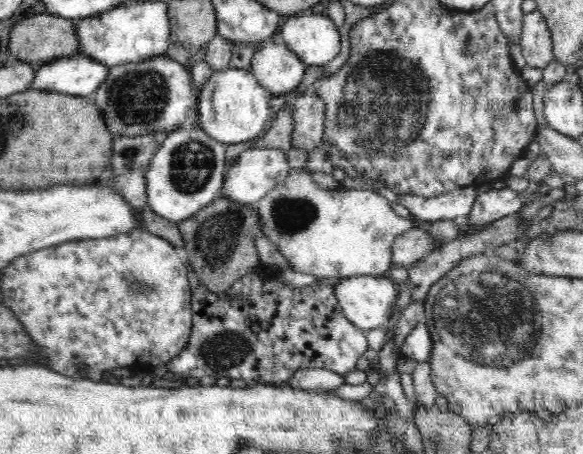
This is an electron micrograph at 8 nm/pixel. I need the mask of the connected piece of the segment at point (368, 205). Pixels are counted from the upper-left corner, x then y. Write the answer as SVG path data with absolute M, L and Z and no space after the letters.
M306 169L301 170L292 170L282 184L278 184L277 187L274 187L272 191L268 192L266 196L263 196L257 203L254 203L254 208L257 209L259 216L261 217L262 236L268 238L272 244L276 245L276 248L280 251L280 254L286 258L286 262L289 264L289 270L294 272L303 272L304 274L312 274L312 276L317 276L317 278L338 278L345 279L348 277L353 277L356 275L368 275L375 277L382 277L384 272L389 268L392 268L392 246L394 240L397 236L400 236L403 232L409 231L411 228L414 228L413 222L408 218L403 218L391 209L391 204L382 196L376 196L374 192L370 190L330 190L326 188L320 188L316 185L316 182L313 180L313 177Z

